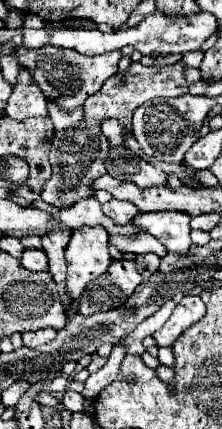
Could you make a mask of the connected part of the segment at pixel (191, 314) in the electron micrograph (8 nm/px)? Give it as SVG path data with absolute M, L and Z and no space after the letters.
M184 296L182 302L172 312L172 316L162 326L162 330L158 330L152 336L156 338L158 346L172 346L176 342L176 338L186 328L190 328L192 324L196 324L198 320L202 320L204 314L206 314L206 306L200 300L200 296Z

